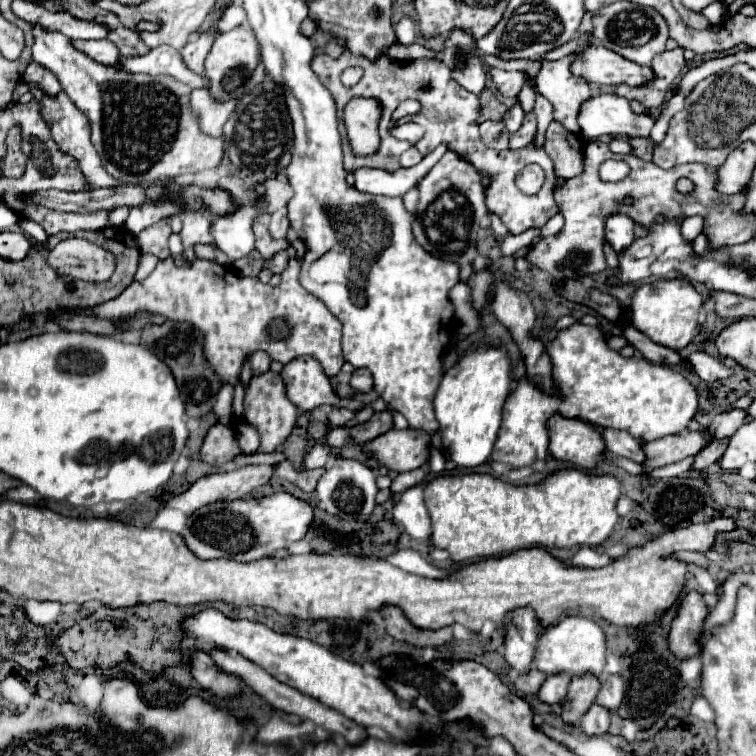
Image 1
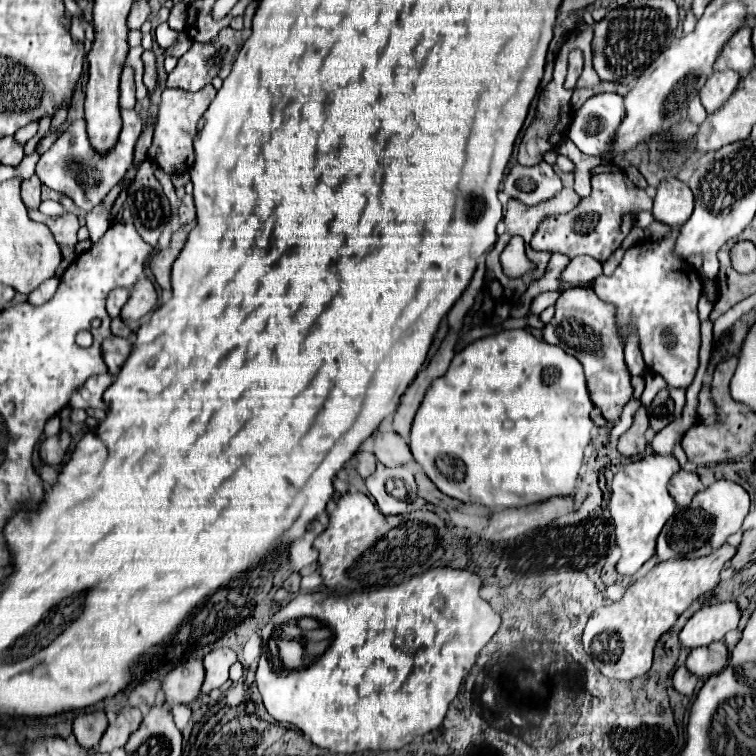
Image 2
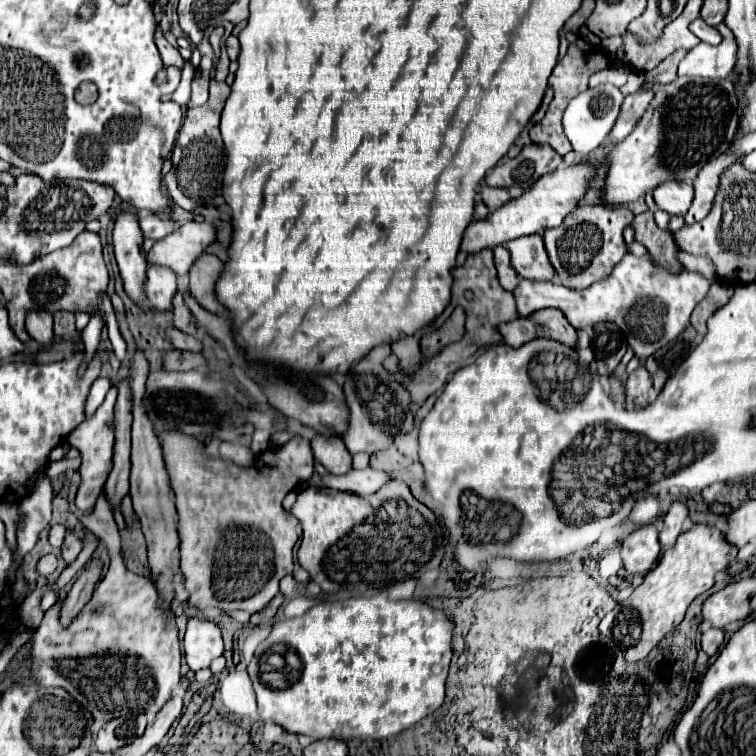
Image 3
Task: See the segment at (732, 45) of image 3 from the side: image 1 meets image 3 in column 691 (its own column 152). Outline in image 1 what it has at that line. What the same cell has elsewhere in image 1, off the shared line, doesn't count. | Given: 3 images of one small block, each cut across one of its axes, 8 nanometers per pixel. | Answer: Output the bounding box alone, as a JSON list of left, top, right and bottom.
[122,46,208,88]

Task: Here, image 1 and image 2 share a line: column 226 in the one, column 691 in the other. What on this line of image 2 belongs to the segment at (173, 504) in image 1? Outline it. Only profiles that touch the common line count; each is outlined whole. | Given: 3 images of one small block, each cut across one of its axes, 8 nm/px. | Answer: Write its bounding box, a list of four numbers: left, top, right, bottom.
[668,470,700,506]

